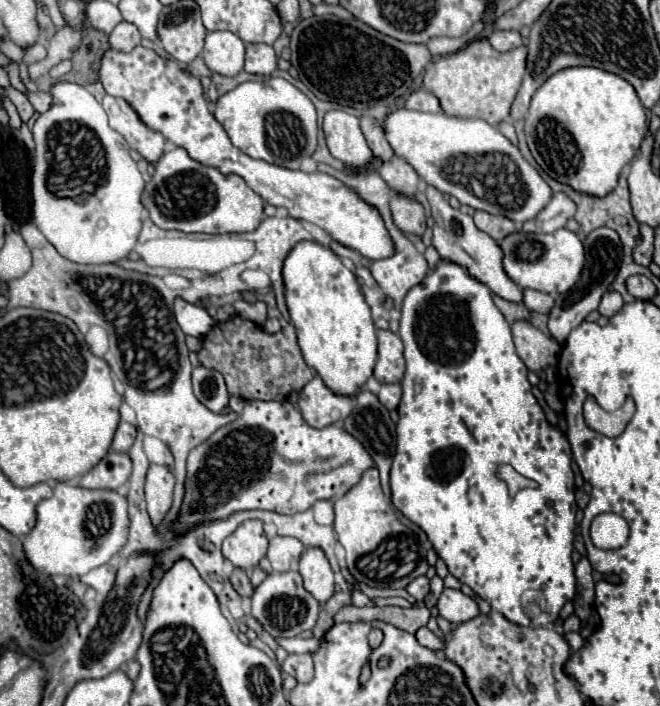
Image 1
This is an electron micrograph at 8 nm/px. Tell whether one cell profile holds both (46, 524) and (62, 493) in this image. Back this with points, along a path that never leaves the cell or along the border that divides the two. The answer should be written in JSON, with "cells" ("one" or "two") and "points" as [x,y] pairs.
{"cells":"one","points":[[65,512]]}

